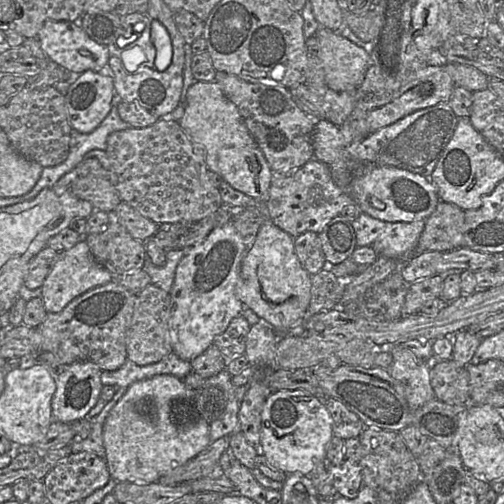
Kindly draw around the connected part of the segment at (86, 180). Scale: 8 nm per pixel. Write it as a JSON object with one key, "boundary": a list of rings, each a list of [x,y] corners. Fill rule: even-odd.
{"boundary":[[[92,175],[79,177],[73,183],[71,191],[76,197],[90,202],[95,210],[107,213],[114,213],[122,201],[108,178]]]}

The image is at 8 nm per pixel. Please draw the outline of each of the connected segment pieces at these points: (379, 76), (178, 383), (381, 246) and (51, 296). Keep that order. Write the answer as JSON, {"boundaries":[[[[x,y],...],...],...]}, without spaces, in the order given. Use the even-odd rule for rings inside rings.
{"boundaries":[[[[371,65],[363,82],[355,92],[354,108],[346,121],[339,126],[343,146],[359,143],[374,131],[390,125],[419,109],[449,102],[455,83],[445,70],[445,65],[411,65],[401,67],[396,73],[387,75],[376,65]]],[[[170,374],[139,380],[128,388],[103,428],[105,460],[111,478],[136,484],[158,482],[209,446],[210,425],[196,416],[192,408],[193,391],[183,379]],[[144,401],[153,403],[147,413],[141,408]]],[[[361,212],[352,221],[357,246],[374,245],[378,257],[384,256],[401,263],[415,255],[415,248],[425,227],[424,220],[386,222]]],[[[83,239],[71,249],[59,252],[53,269],[41,286],[40,297],[47,313],[57,313],[78,296],[113,279],[114,276],[95,260],[86,240]]]]}

